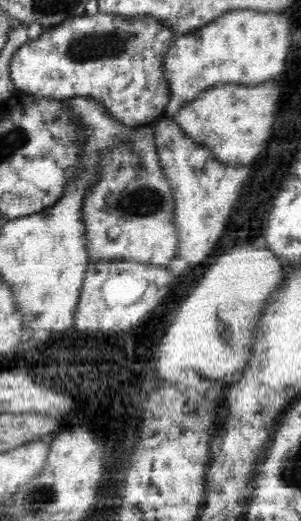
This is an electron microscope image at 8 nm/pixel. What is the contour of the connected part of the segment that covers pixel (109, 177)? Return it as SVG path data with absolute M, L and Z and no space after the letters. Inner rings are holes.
M149 125L134 130L134 137L126 144L107 151L100 160L100 175L83 203L84 226L86 226L90 262L131 260L155 266L167 266L178 255L180 236L174 225L175 198L156 151L155 135ZM119 226L122 234L109 240L107 230Z

